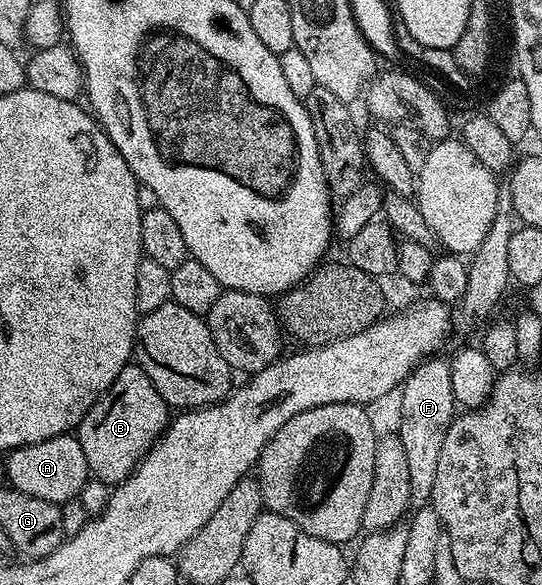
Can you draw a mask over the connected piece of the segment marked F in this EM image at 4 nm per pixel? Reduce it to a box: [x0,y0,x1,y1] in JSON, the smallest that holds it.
[399,355,455,506]

